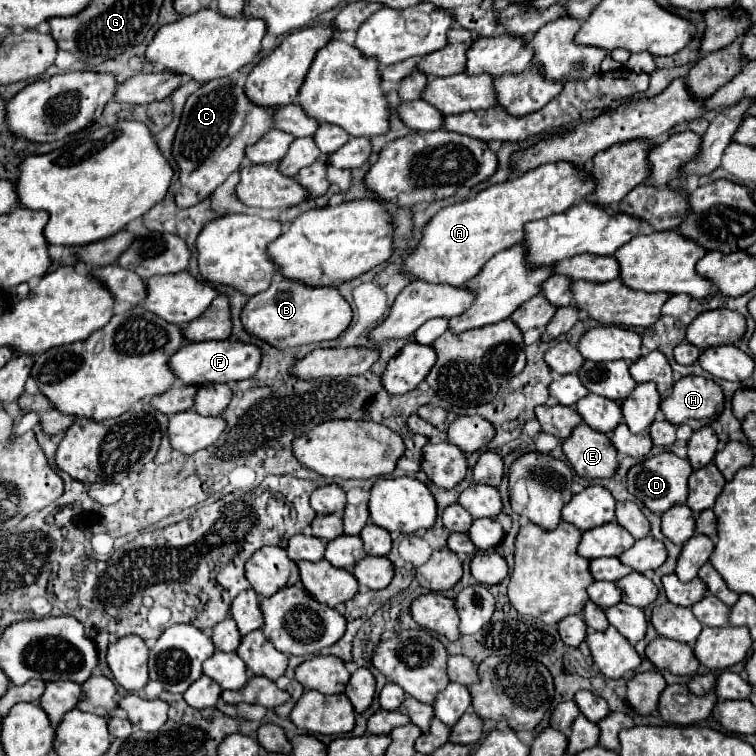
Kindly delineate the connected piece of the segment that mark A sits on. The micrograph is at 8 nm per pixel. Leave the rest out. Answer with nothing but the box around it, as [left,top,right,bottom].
[404,163,596,285]

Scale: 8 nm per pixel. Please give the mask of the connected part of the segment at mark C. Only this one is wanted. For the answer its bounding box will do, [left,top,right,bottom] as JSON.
[174,77,276,207]

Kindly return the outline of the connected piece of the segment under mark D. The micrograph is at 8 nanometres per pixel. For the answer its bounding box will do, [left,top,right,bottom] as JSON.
[626,451,692,515]

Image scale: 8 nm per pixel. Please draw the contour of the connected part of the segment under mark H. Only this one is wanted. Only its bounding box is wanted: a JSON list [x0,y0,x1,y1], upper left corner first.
[660,375,724,429]

